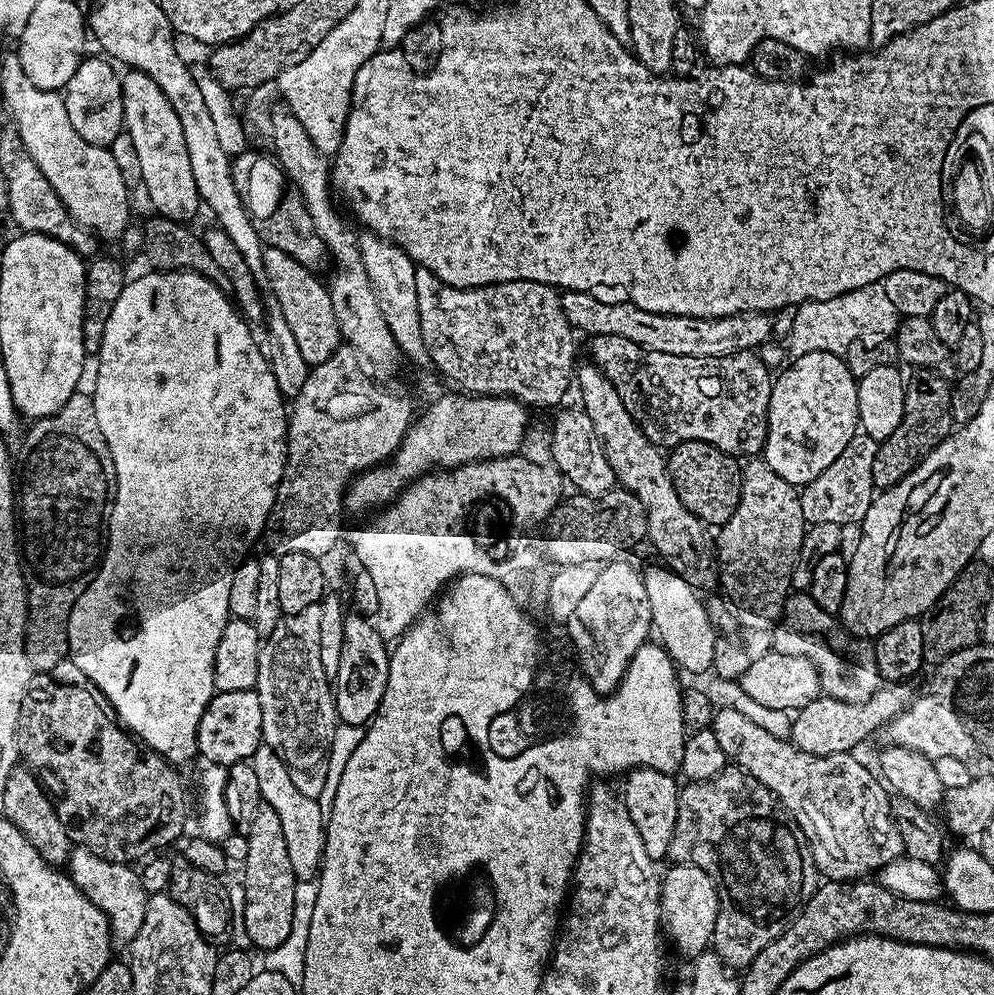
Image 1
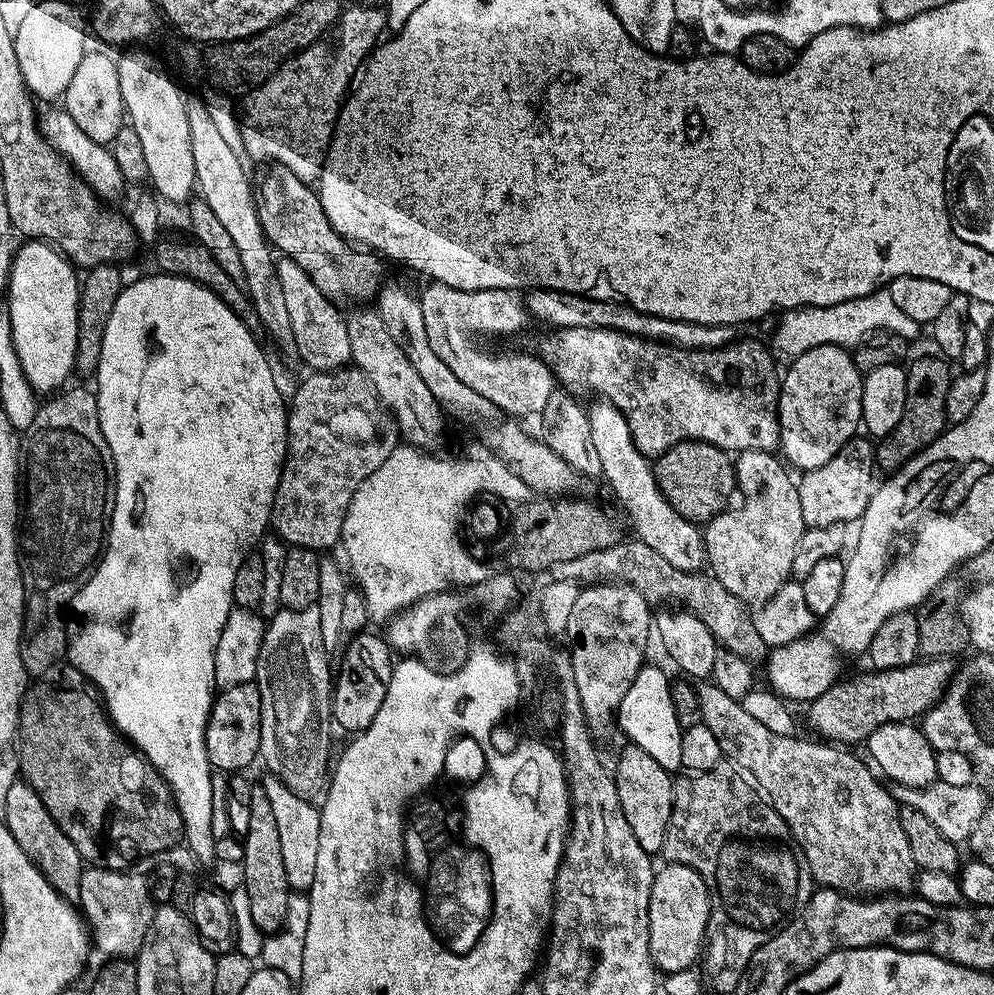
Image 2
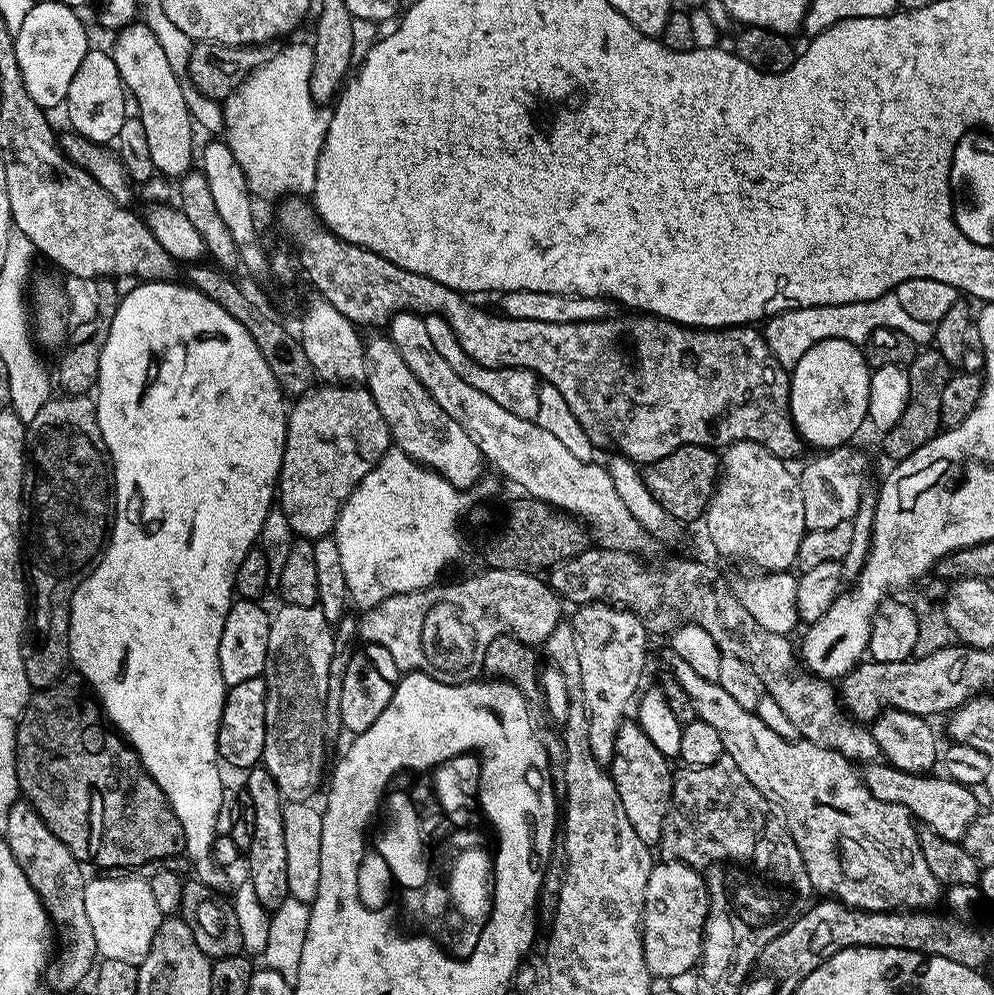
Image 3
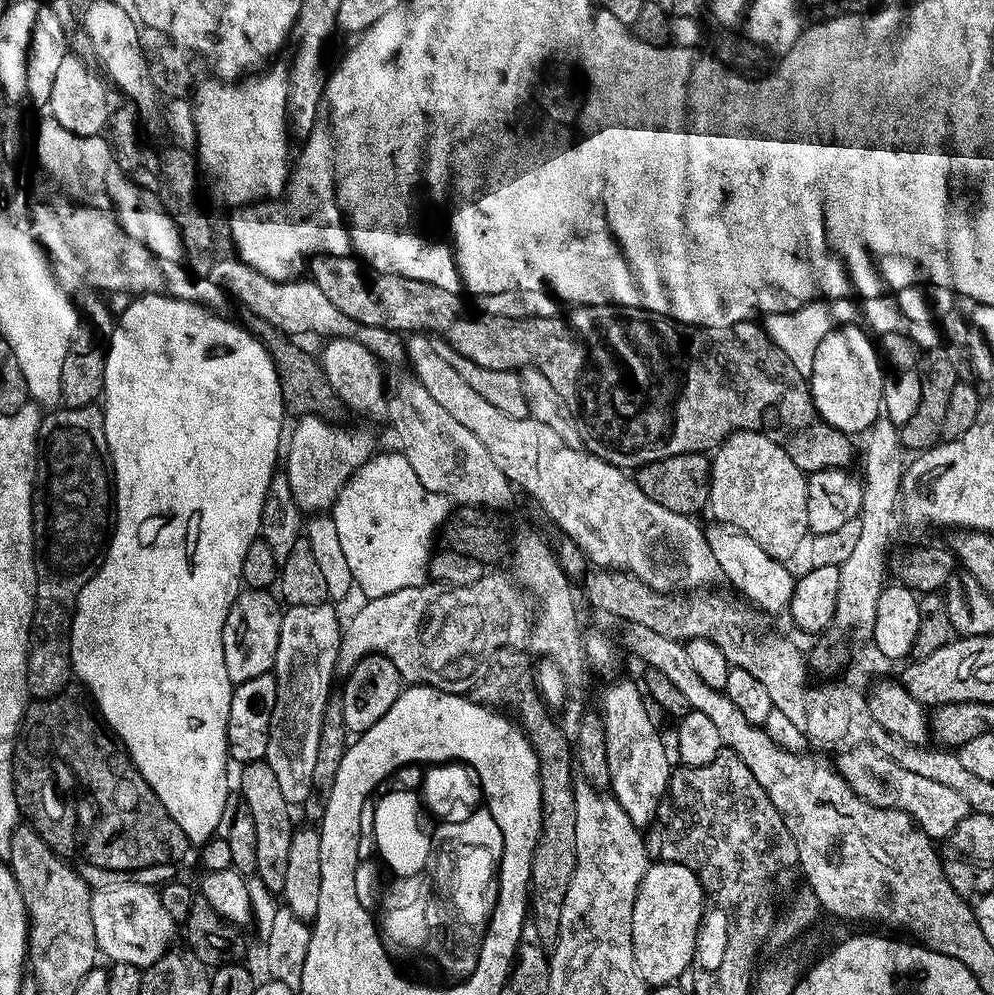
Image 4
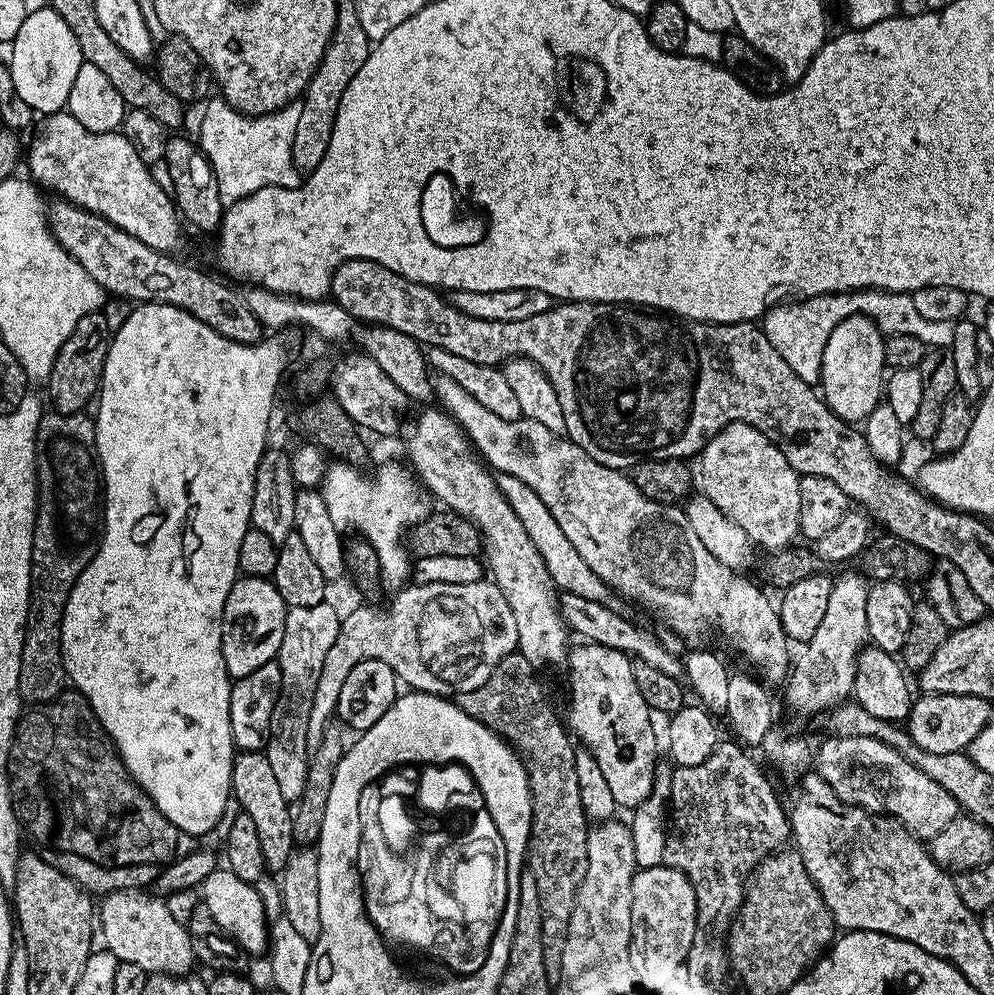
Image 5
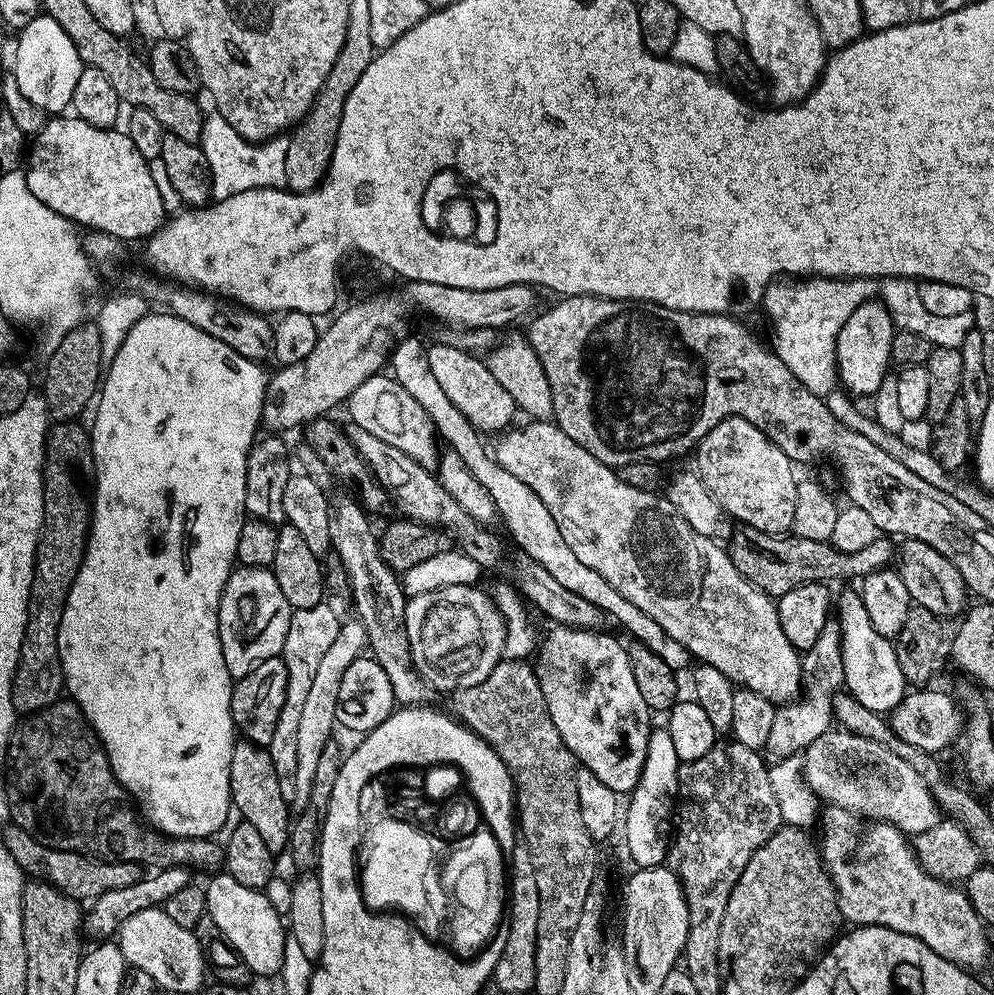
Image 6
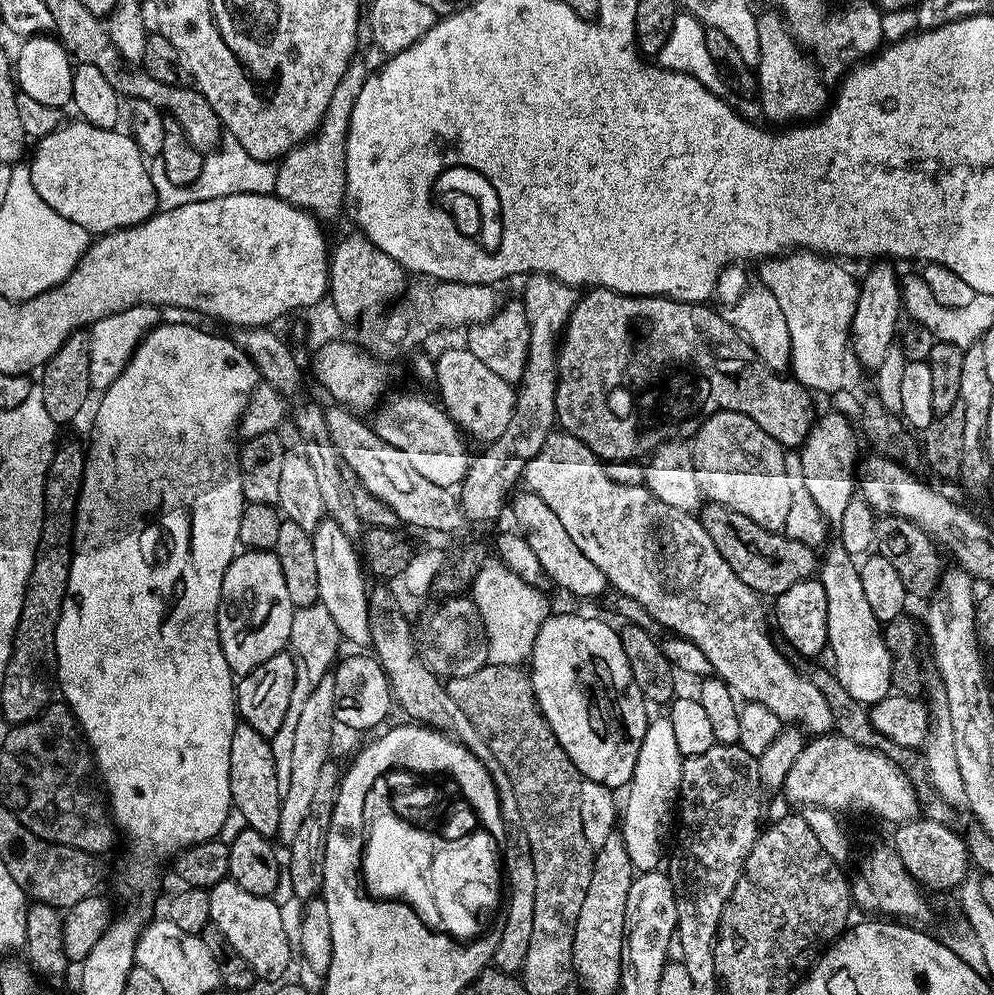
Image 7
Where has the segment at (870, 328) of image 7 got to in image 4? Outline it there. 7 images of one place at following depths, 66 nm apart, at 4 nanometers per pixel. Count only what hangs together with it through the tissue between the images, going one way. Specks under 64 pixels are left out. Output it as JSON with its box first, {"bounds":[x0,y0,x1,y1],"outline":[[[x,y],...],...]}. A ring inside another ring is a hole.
{"bounds":[806,324,886,434],"outline":[[[847,324],[827,334],[815,350],[812,371],[806,376],[817,417],[831,428],[849,434],[862,434],[882,412],[886,372],[877,345],[861,328],[856,324]]]}

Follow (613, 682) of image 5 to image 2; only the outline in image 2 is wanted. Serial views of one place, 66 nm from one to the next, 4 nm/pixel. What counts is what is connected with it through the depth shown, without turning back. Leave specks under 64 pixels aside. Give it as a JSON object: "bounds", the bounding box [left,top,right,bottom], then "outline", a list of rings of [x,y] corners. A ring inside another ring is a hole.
{"bounds":[610,742,672,854],"outline":[[[639,742],[631,743],[617,743],[610,756],[610,771],[614,778],[614,790],[618,790],[618,806],[622,806],[622,814],[626,818],[626,826],[630,826],[630,834],[634,834],[634,839],[644,852],[652,854],[660,847],[660,839],[668,821],[668,809],[672,806],[672,776],[664,773],[667,771],[660,767],[660,760],[653,752]]]}

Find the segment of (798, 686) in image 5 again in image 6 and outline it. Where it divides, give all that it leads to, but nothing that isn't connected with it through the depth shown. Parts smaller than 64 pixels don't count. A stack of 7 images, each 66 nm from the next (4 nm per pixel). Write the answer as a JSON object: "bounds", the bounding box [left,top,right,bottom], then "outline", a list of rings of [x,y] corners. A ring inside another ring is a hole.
{"bounds":[766,618,844,758],"outline":[[[829,618],[826,626],[822,626],[822,634],[818,634],[814,646],[810,646],[803,653],[800,668],[804,671],[802,695],[777,707],[774,723],[770,725],[770,738],[766,738],[766,752],[769,757],[772,755],[772,758],[803,754],[810,742],[814,742],[814,738],[833,727],[832,697],[844,688],[840,626],[835,619]]]}

